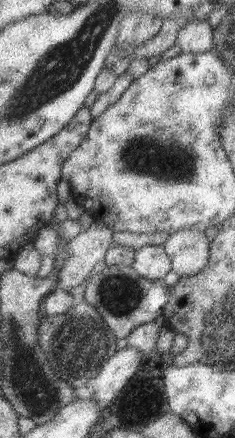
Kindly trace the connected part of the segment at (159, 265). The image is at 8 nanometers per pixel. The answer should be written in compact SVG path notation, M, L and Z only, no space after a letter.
M142 246L135 250L131 267L138 276L155 281L171 269L171 262L162 246Z

